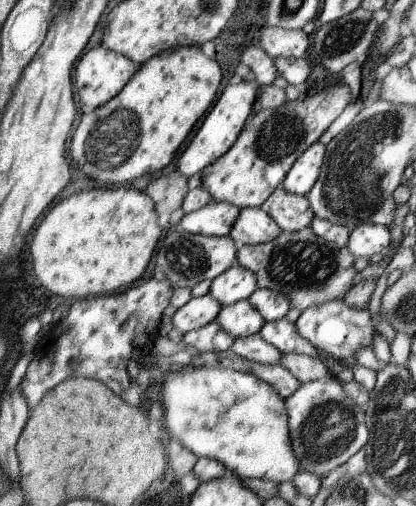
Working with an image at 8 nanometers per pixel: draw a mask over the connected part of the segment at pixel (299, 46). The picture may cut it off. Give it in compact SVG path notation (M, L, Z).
M268 27L262 33L260 46L273 59L301 58L310 49L310 39L302 29Z

